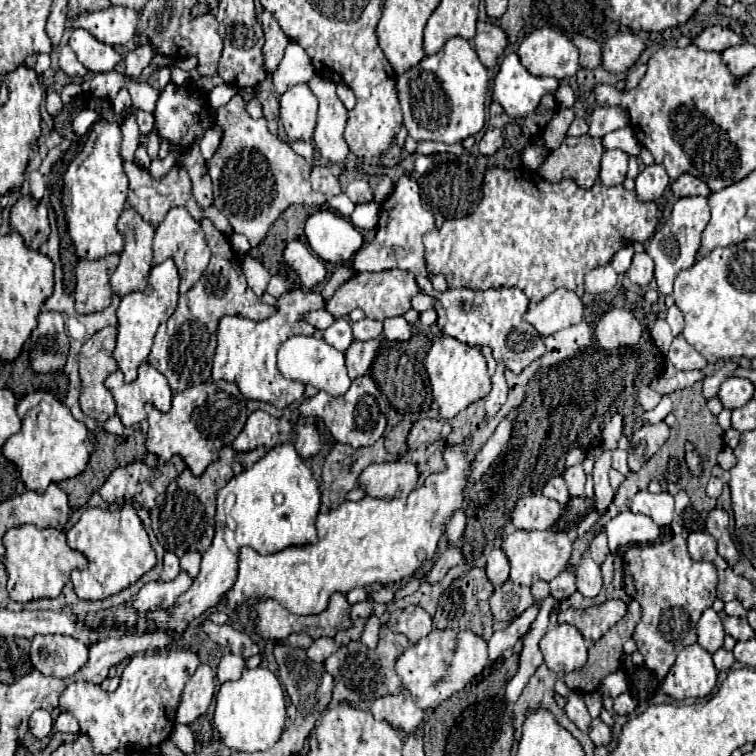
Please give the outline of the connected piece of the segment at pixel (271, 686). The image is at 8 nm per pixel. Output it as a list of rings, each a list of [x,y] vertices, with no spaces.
[[[264,666],[244,670],[242,678],[236,682],[224,682],[216,696],[214,726],[220,732],[222,742],[230,750],[238,752],[260,752],[272,748],[280,738],[286,722],[286,702],[284,690],[278,678]]]

